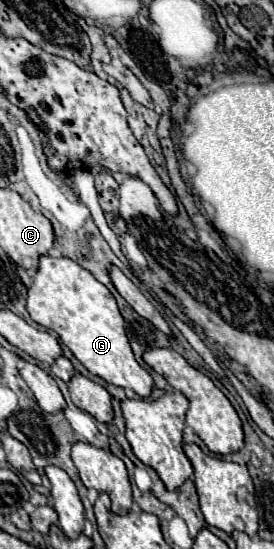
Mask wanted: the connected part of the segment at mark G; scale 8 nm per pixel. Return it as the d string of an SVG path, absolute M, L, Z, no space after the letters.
M40 256L40 268L28 288L26 302L30 318L48 330L54 330L88 372L100 376L108 384L130 388L142 398L150 396L154 386L152 376L136 362L132 354L124 332L124 318L114 296L78 262L70 258Z

